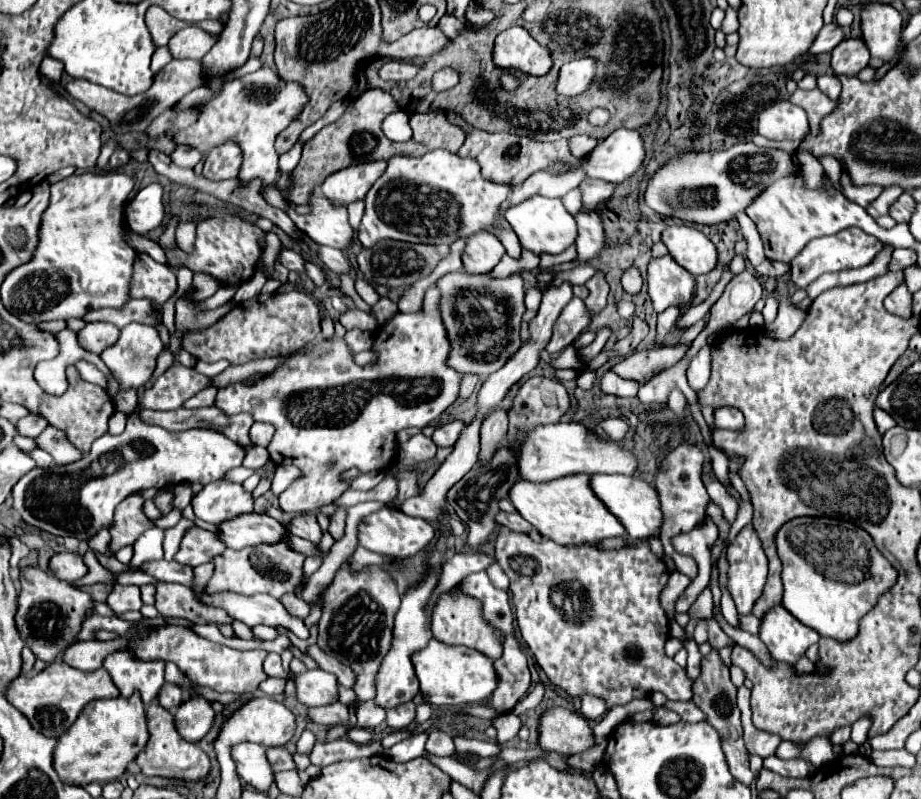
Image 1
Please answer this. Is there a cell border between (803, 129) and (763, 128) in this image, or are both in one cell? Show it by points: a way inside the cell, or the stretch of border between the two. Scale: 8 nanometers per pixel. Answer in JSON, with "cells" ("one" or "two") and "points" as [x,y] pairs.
{"cells":"one","points":[[783,125]]}

